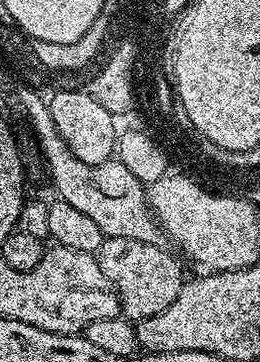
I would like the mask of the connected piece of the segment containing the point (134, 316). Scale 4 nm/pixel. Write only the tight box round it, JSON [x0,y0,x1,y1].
[100,237,186,321]

